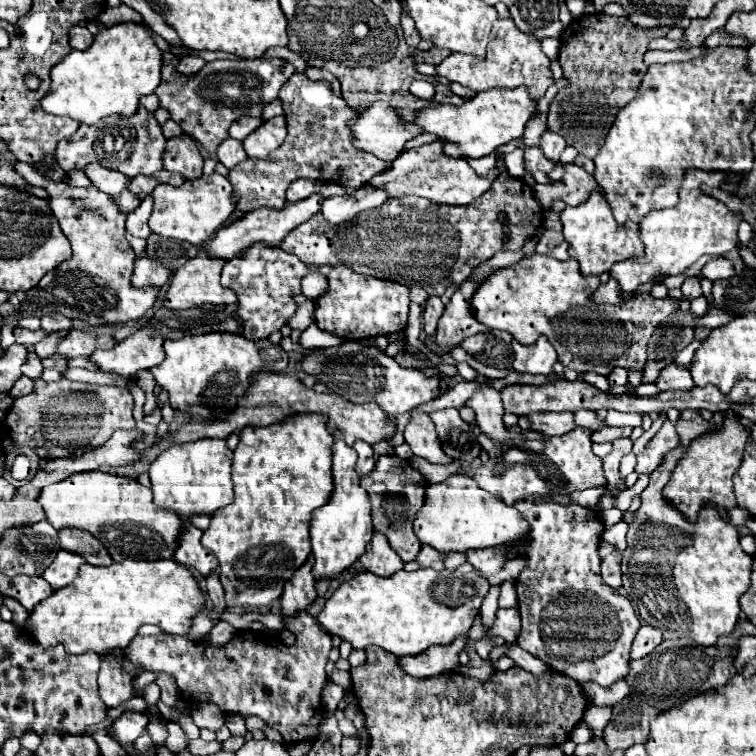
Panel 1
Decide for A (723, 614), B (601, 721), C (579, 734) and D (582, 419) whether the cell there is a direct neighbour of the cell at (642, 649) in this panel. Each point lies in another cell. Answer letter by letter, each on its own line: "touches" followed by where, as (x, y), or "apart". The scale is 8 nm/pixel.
A: touches (656, 628)
B: apart
C: apart
D: apart

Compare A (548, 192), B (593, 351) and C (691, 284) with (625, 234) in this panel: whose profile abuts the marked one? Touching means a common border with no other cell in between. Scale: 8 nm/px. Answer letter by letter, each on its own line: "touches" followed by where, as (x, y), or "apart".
A: touches (586, 198)
B: touches (578, 265)
C: apart

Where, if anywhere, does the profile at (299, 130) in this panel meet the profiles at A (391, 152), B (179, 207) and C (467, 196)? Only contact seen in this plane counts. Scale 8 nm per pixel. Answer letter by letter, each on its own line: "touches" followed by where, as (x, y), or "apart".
A: touches (358, 149)
B: touches (234, 191)
C: touches (379, 173)

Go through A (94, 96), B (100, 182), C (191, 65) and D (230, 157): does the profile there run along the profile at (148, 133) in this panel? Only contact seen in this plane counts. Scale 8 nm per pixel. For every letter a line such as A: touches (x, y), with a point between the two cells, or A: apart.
A: touches (111, 115)
B: touches (107, 168)
C: apart
D: apart

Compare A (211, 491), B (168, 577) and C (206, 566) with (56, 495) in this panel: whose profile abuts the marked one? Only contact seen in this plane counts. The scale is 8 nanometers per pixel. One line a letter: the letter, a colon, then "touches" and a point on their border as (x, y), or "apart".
A: touches (164, 508)
B: touches (143, 559)
C: touches (177, 539)

